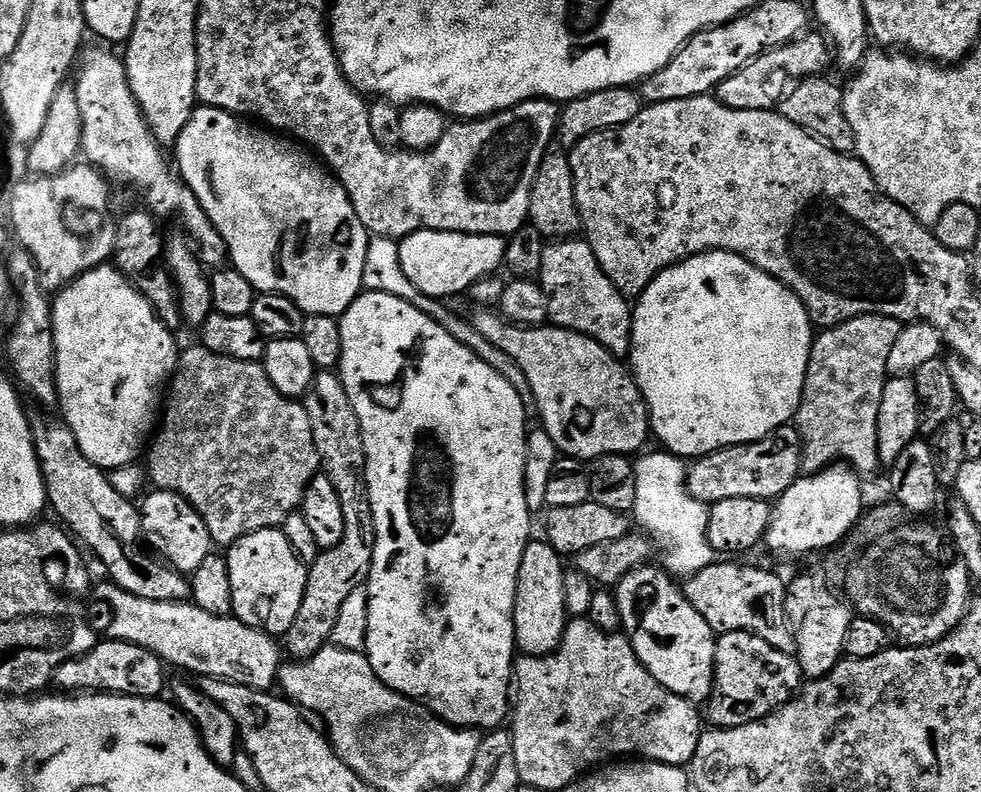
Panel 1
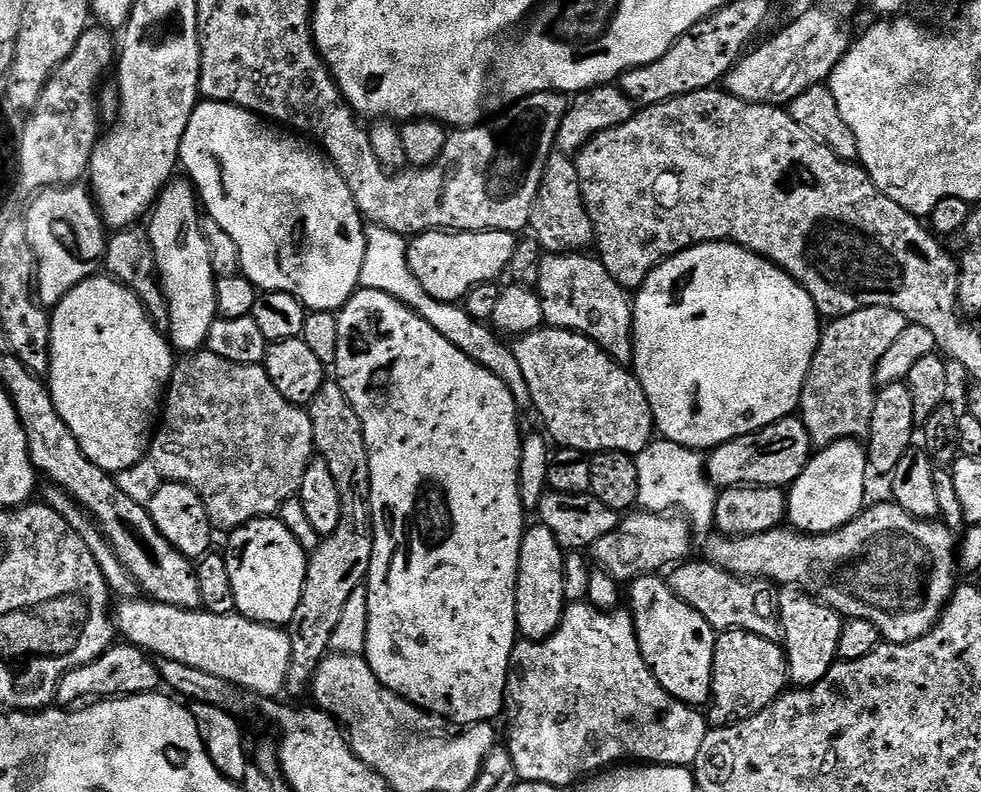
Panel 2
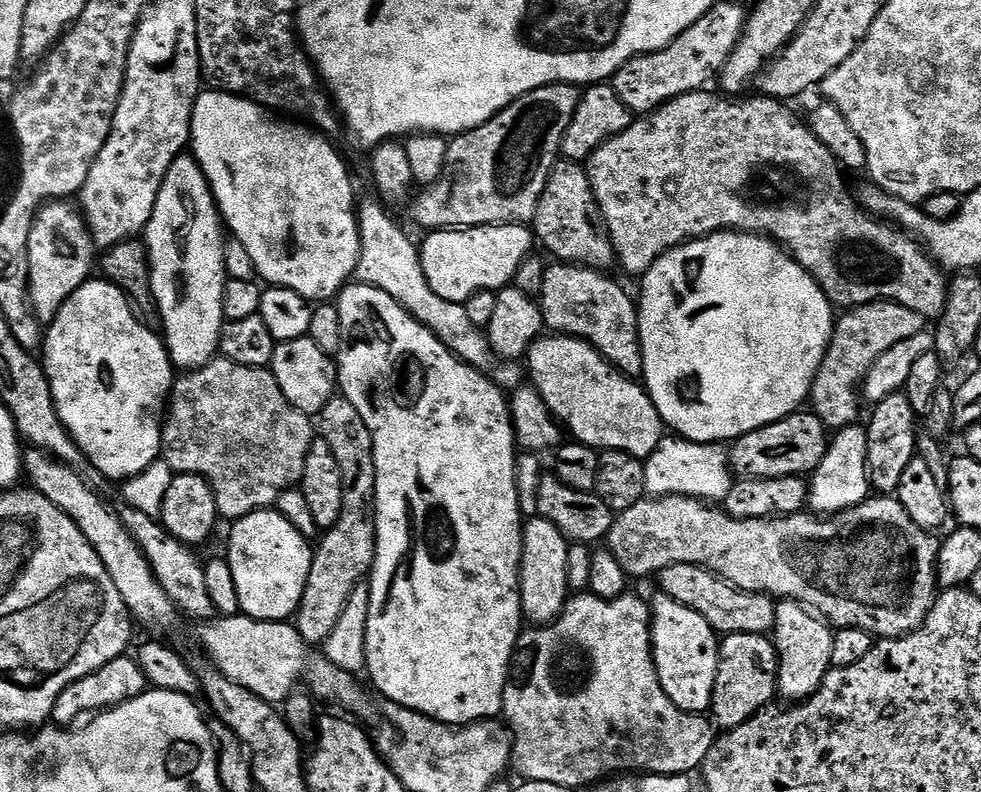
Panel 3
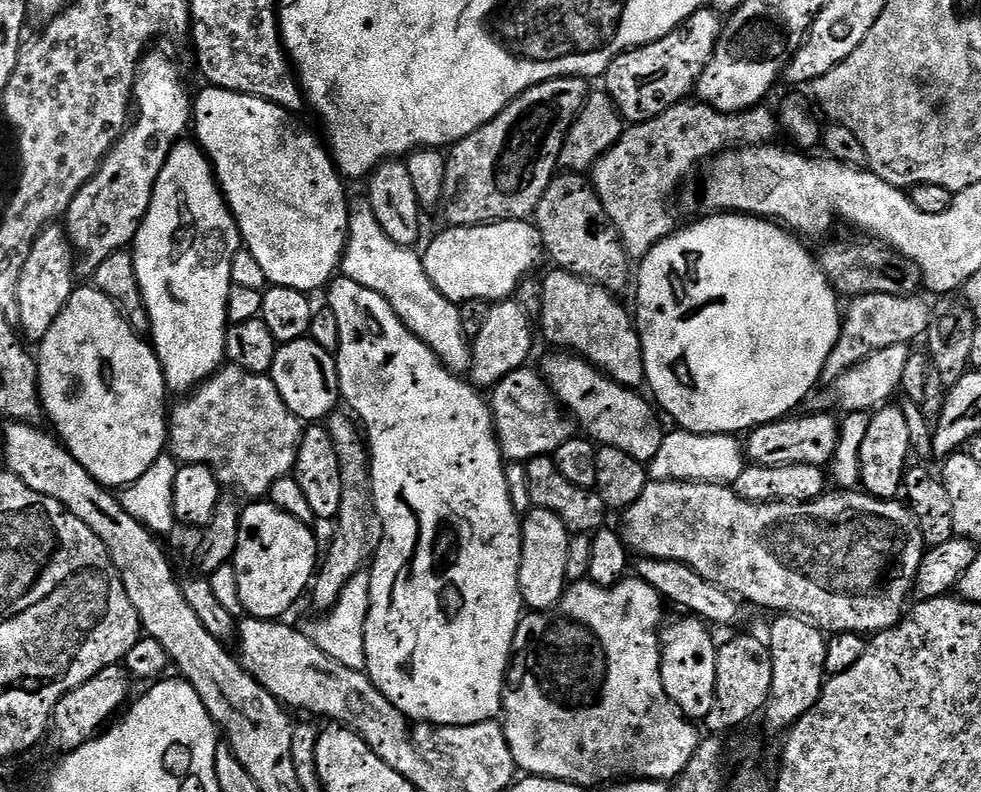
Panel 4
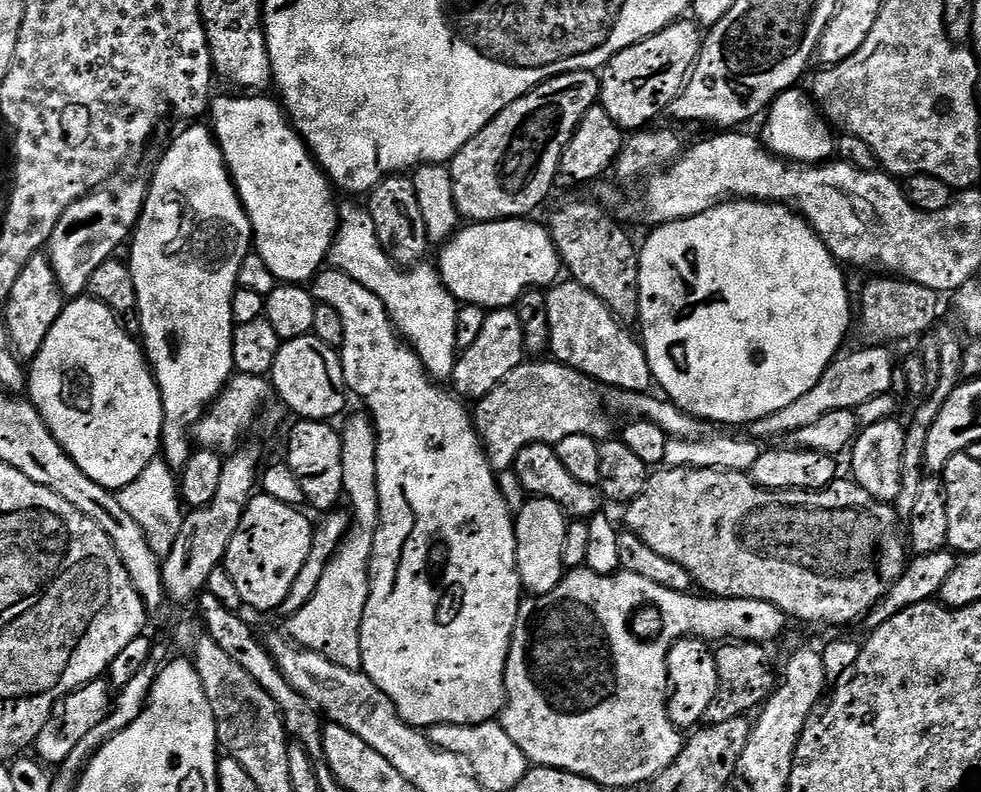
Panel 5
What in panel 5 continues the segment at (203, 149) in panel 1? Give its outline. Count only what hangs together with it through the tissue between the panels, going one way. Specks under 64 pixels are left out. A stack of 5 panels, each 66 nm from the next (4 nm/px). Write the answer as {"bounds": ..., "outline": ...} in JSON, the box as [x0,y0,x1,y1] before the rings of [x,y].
{"bounds":[210,94,340,285],"outline":[[[264,94],[236,95],[240,96],[217,95],[213,99],[210,105],[210,127],[220,143],[224,164],[236,183],[244,212],[252,223],[255,255],[260,256],[266,266],[270,266],[277,281],[303,285],[325,267],[332,244],[336,241],[340,213],[338,203],[332,197],[334,185],[316,163],[315,156],[300,133],[292,127],[287,112],[275,99],[267,100]]]}

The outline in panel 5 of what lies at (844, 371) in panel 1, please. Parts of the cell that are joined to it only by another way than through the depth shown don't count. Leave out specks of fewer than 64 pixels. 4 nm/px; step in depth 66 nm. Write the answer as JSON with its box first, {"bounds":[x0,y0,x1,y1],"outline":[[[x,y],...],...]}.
{"bounds":[858,278,941,342],"outline":[[[903,278],[872,280],[858,296],[858,328],[868,342],[892,342],[908,340],[911,336],[923,337],[937,327],[940,316],[941,293],[926,286],[918,286]]]}

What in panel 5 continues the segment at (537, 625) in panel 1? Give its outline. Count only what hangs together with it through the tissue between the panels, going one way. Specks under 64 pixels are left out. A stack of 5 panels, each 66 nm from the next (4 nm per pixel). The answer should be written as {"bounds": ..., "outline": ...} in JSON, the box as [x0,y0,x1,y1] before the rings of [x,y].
{"bounds":[515,496,569,596],"outline":[[[541,496],[525,499],[520,512],[515,513],[516,565],[520,583],[525,593],[544,596],[558,584],[565,574],[562,562],[562,546],[566,546],[566,530],[569,517],[558,506]]]}

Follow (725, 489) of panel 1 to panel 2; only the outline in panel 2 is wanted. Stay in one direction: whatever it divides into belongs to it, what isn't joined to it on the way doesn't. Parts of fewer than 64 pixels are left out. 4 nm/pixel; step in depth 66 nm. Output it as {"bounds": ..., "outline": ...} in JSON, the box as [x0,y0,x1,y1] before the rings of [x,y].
{"bounds":[706,415,814,489],"outline":[[[790,415],[785,420],[774,422],[770,426],[751,432],[745,436],[734,438],[730,442],[720,444],[711,449],[706,456],[707,477],[717,489],[725,488],[782,488],[787,489],[806,470],[808,461],[814,455],[814,445],[810,434],[806,430],[803,420]]]}

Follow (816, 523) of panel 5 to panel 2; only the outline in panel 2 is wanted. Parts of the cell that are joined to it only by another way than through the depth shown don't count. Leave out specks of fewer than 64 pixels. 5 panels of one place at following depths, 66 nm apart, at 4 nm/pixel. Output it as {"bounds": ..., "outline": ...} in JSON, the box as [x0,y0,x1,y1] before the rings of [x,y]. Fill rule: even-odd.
{"bounds":[590,502,958,644],"outline":[[[894,502],[888,504],[876,504],[865,507],[859,516],[854,517],[846,526],[842,526],[834,532],[823,532],[821,536],[814,536],[797,532],[788,526],[781,526],[763,532],[757,536],[741,536],[739,538],[729,538],[719,534],[713,535],[707,541],[708,556],[707,563],[717,564],[722,570],[726,570],[735,576],[743,576],[749,580],[771,580],[777,586],[795,586],[802,592],[815,596],[821,604],[828,608],[832,608],[835,612],[840,613],[841,617],[850,620],[865,620],[870,622],[880,631],[881,637],[889,644],[909,644],[918,638],[922,638],[932,627],[940,621],[941,614],[944,613],[944,607],[948,604],[948,599],[952,597],[952,593],[958,587],[956,574],[958,575],[958,540],[954,532],[947,528],[943,522],[929,522],[927,520],[915,520],[910,514],[906,514],[906,510],[902,510]],[[643,510],[625,515],[613,532],[606,534],[606,538],[598,538],[598,542],[592,544],[590,556],[595,567],[619,582],[631,582],[640,576],[663,573],[687,561],[693,555],[694,533],[687,519],[675,518],[677,517],[672,514]]]}

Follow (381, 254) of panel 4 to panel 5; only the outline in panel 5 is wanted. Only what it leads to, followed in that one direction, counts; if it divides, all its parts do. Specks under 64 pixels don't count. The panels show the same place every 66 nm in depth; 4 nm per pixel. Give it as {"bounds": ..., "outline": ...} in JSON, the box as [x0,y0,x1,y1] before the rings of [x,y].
{"bounds":[330,204,458,382],"outline":[[[348,204],[339,209],[340,222],[336,233],[336,241],[332,244],[330,264],[335,271],[345,272],[354,282],[366,286],[366,290],[373,292],[386,306],[388,316],[396,325],[396,331],[414,349],[416,357],[422,362],[424,371],[437,382],[451,381],[452,371],[458,359],[456,346],[456,309],[458,302],[444,288],[440,280],[440,273],[428,262],[419,266],[412,266],[405,270],[401,265],[395,264],[384,252],[383,246],[378,242],[378,234],[374,230],[374,222],[367,207]]]}

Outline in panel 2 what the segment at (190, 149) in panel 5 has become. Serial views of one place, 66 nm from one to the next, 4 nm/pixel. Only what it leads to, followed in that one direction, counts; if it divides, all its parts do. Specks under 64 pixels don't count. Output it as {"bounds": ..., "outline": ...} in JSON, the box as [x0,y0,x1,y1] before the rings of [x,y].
{"bounds":[146,179,217,354],"outline":[[[173,179],[165,184],[156,199],[146,224],[148,237],[156,259],[156,273],[160,276],[160,285],[166,294],[166,302],[170,306],[170,343],[177,353],[191,354],[201,351],[207,345],[210,326],[217,320],[216,311],[216,282],[210,262],[210,246],[204,236],[202,223],[202,205],[196,195],[196,189],[187,179]]]}

